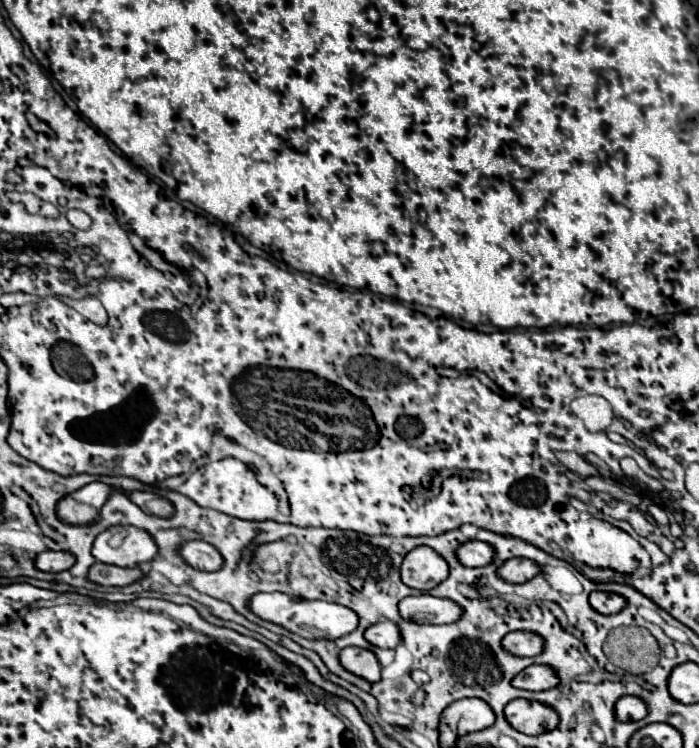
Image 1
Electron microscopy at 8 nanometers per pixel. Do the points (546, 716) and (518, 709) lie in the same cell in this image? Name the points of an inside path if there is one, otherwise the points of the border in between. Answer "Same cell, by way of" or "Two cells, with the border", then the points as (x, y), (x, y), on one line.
Same cell, by way of (533, 714)

